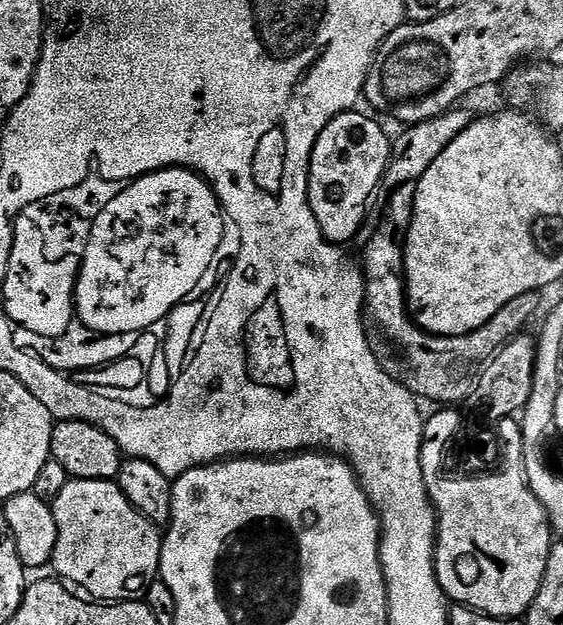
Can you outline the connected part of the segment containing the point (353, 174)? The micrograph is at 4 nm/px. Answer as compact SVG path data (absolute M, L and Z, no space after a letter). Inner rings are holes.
M348 111L336 115L325 127L325 131L321 131L311 156L311 170L307 184L309 203L313 207L313 215L321 227L321 231L332 243L354 242L358 229L362 227L368 208L372 204L371 196L378 191L379 185L381 189L387 176L387 169L391 166L392 138L387 138L386 131L373 118L366 117L365 114L359 112Z

